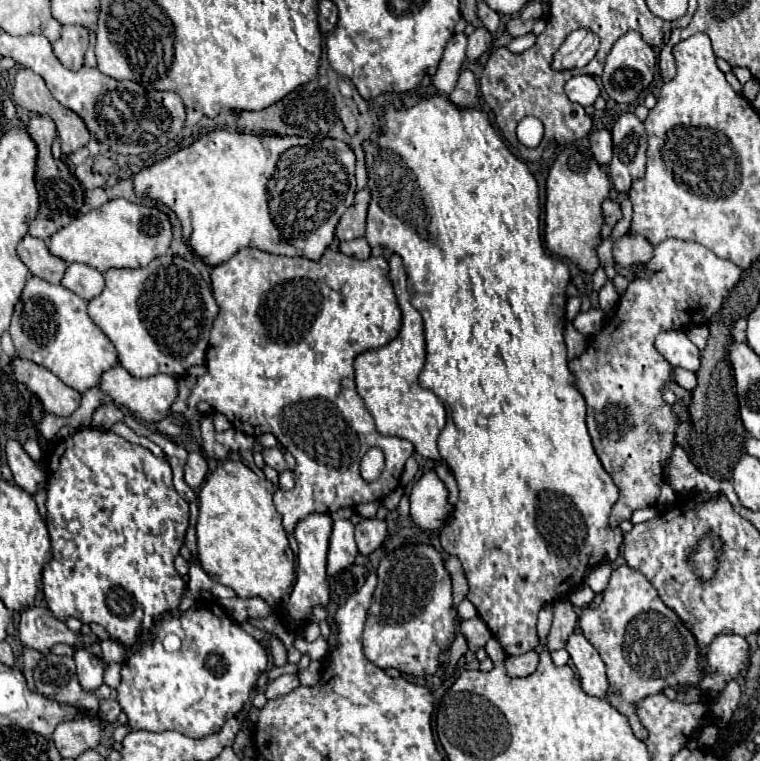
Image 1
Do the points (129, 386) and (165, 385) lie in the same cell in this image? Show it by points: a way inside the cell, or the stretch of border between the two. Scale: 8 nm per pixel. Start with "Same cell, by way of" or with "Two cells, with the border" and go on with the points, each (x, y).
Same cell, by way of (161, 391)

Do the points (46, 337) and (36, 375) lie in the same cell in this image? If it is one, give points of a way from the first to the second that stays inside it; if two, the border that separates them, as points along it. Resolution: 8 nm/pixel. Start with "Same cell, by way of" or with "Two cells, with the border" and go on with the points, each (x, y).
Two cells, with the border (17, 357), (25, 358), (30, 360), (30, 362), (34, 362), (34, 364), (38, 364), (38, 366), (43, 366), (60, 378), (66, 386), (74, 389)

